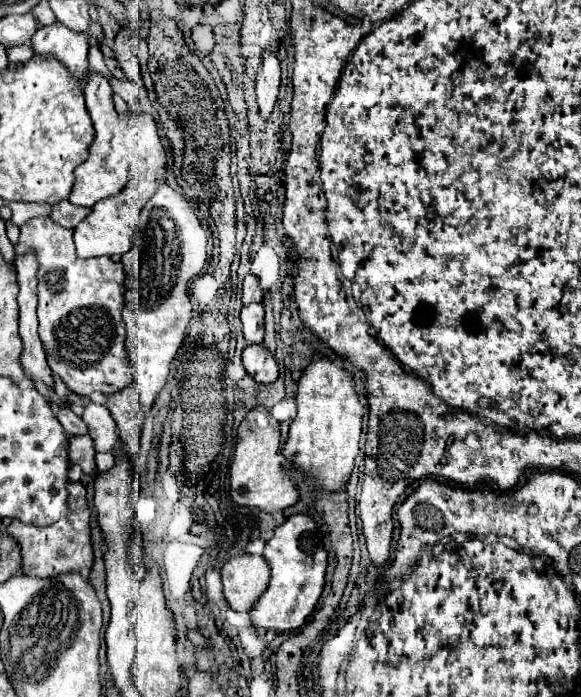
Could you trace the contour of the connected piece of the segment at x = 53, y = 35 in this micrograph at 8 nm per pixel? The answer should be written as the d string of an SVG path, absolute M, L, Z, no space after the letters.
M57 20L51 26L39 28L31 38L31 42L33 42L35 54L39 56L53 54L75 74L75 78L81 84L85 82L87 68L89 68L87 64L89 40L85 32L75 32Z

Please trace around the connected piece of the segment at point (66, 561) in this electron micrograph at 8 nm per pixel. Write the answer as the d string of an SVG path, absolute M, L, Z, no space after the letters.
M81 482L69 484L71 492L71 512L63 520L57 520L51 526L29 526L21 520L13 520L7 528L7 534L11 534L19 546L23 556L23 572L33 576L57 576L61 572L73 572L73 570L89 570L93 564L93 544L91 544L91 528L89 528L89 502L87 502L87 490Z

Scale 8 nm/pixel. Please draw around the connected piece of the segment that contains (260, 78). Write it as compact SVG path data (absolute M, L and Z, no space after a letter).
M275 50L267 52L267 56L263 56L263 64L261 70L257 74L257 104L259 104L259 112L263 118L269 118L275 100L277 100L277 92L279 92L279 76L281 76L281 68L279 68L281 60L279 54Z

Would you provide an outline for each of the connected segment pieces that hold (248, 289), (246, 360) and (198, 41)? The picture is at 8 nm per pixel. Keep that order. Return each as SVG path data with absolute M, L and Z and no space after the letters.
M247 274L243 280L243 304L261 302L261 300L263 300L263 290L259 286L259 278L253 274Z
M249 344L243 350L243 366L249 376L261 384L269 384L279 376L273 354L267 350L265 344Z
M195 26L193 28L193 32L191 32L191 38L193 38L193 42L195 42L195 46L197 46L197 50L201 50L201 52L213 52L213 46L215 46L215 42L213 42L213 32L211 32L211 28L209 26Z

